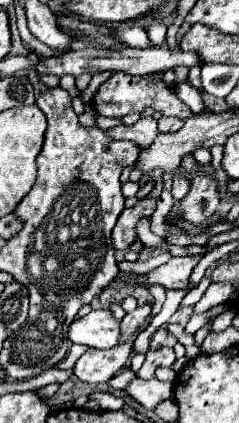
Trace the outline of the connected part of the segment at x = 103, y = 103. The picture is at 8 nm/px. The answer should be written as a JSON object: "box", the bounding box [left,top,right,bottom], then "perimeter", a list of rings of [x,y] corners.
{"box":[92,73,192,119],"perimeter":[[[114,73],[96,93],[94,101],[92,101],[94,109],[98,115],[104,115],[104,117],[124,117],[124,115],[130,115],[130,113],[141,114],[144,109],[151,107],[154,111],[160,111],[162,115],[170,115],[170,117],[178,117],[178,119],[188,119],[192,117],[188,105],[184,105],[176,93],[164,85],[164,81],[160,77],[154,77],[154,79],[148,79],[148,77],[136,77],[136,75],[128,75],[128,73]]]}

